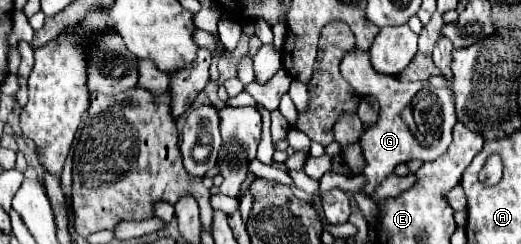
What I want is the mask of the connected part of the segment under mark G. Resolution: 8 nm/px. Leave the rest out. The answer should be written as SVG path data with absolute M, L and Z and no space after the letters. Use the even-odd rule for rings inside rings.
M352 49L350 53L344 55L340 63L340 73L354 87L356 93L374 95L380 101L378 121L372 127L368 127L360 137L360 145L366 159L366 167L362 171L362 175L366 177L362 191L366 195L372 195L376 187L394 173L396 165L408 163L412 159L434 161L446 153L452 141L452 127L456 125L456 105L450 87L436 89L428 81L412 83L412 81L400 81L394 75L378 75L370 67L368 53L362 53L358 49ZM408 105L412 107L414 127L408 127L406 121L402 119L402 111Z

